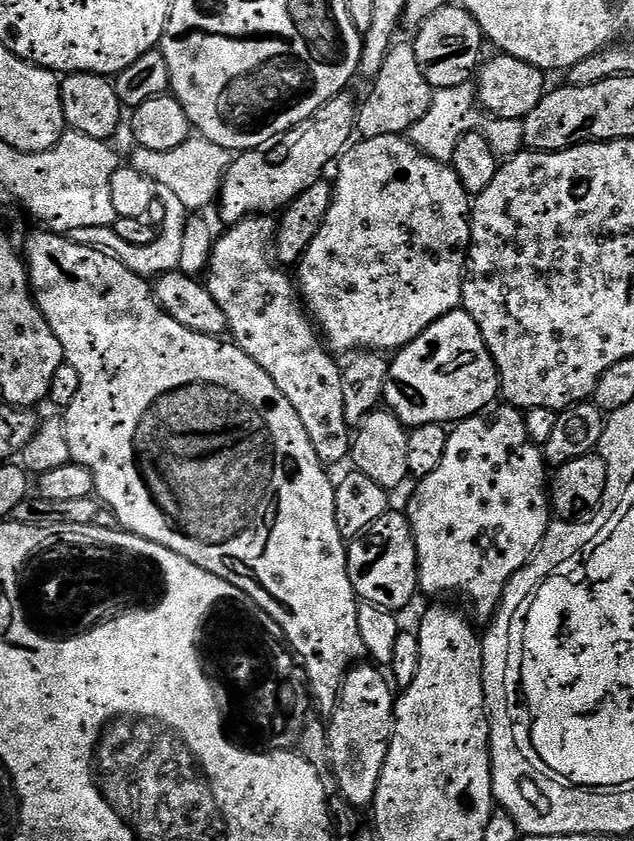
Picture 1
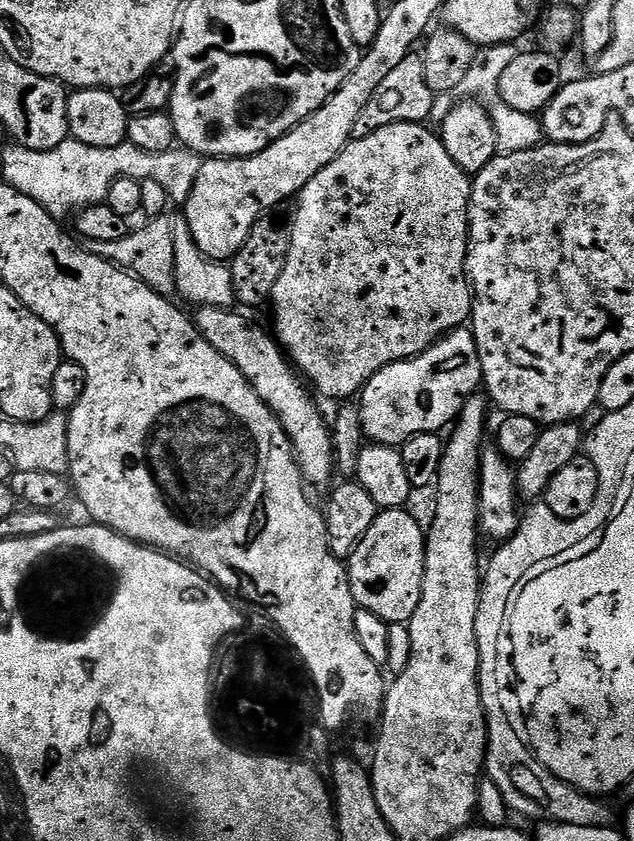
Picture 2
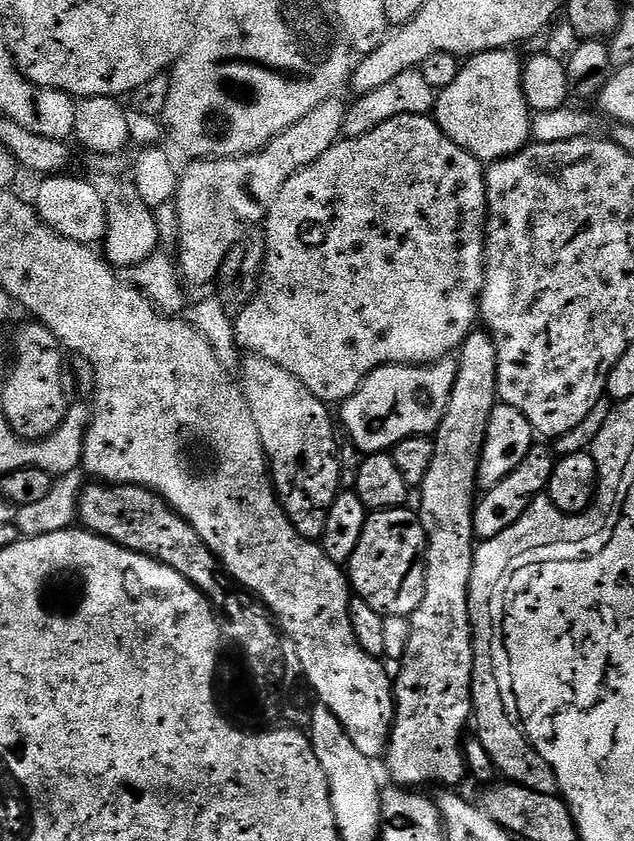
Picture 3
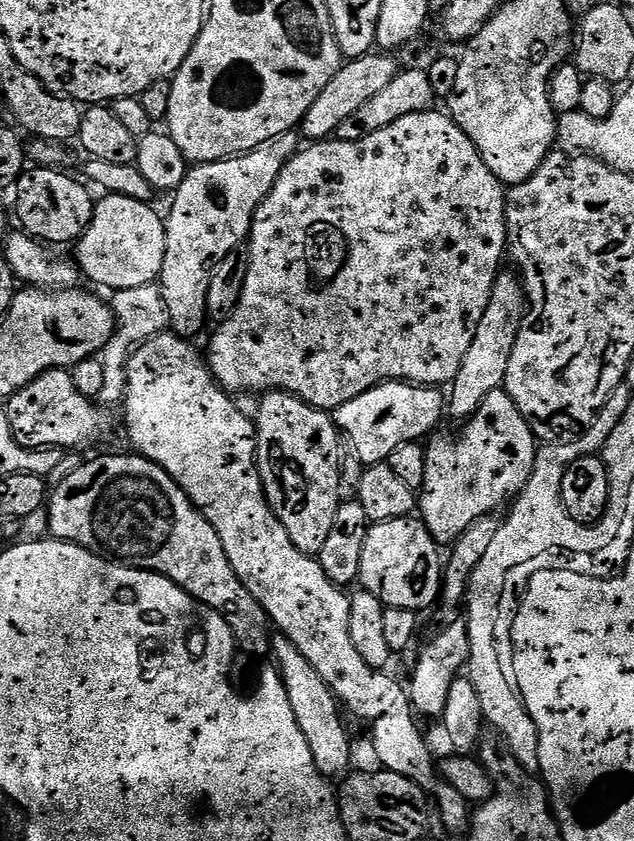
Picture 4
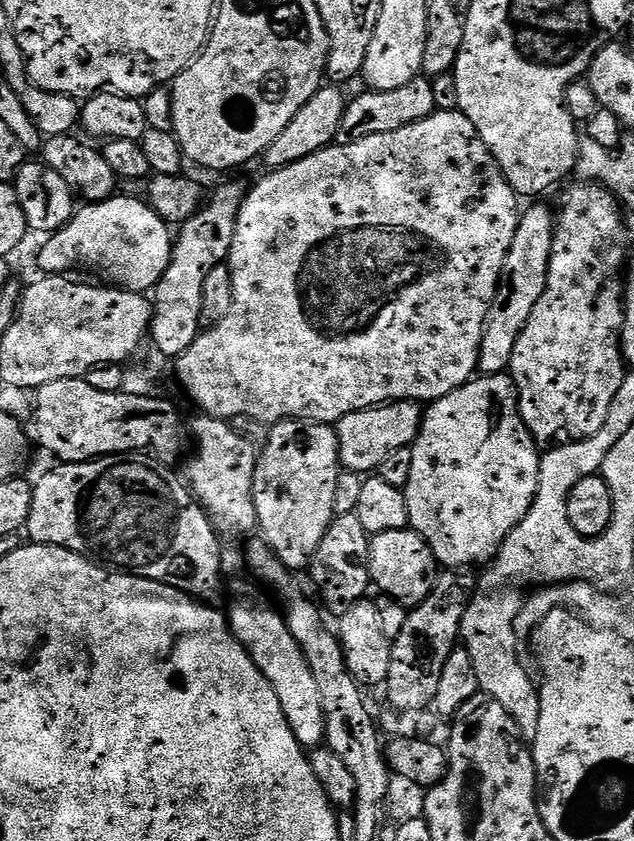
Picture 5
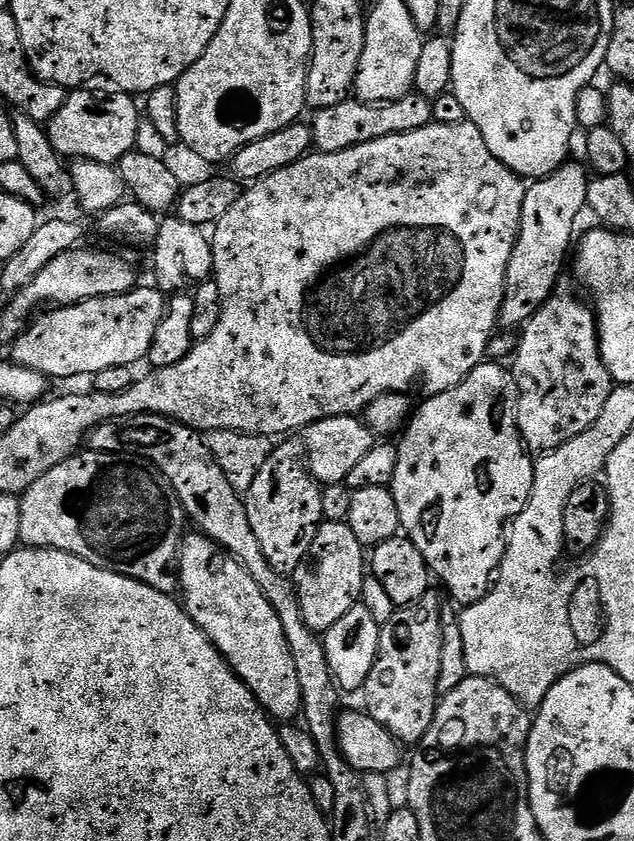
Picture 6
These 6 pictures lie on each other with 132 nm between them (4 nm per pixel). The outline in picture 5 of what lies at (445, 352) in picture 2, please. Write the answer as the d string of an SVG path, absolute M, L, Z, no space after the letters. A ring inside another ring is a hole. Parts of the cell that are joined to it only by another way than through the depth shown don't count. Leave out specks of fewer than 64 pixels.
M397 400L394 404L380 404L376 408L358 410L336 421L336 437L340 447L341 465L349 472L375 473L394 450L411 448L420 433L422 408L411 400Z

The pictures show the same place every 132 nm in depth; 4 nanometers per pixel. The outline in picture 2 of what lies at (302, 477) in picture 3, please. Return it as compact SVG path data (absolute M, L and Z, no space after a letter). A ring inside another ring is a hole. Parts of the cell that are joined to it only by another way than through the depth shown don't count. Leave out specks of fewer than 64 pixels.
M214 305L197 307L194 312L194 323L198 331L238 370L248 379L266 403L272 407L272 412L279 417L286 430L292 447L296 450L296 457L300 461L300 471L304 474L304 479L309 485L324 484L334 476L334 465L336 463L336 453L332 446L332 430L329 421L324 421L324 416L320 413L320 408L316 405L317 397L310 391L309 385L302 379L301 373L297 371L291 360L288 359L283 348L280 347L275 335L264 328L259 328L252 320L247 320L243 316L243 311L229 308L216 308Z

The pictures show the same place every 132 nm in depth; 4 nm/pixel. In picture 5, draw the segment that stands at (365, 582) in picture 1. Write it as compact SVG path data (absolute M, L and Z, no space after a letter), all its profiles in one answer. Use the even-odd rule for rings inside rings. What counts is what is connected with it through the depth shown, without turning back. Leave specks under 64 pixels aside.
M403 528L371 537L368 572L372 576L372 584L380 587L379 591L383 595L394 598L405 606L415 606L428 597L436 584L438 565L428 543L417 532Z

